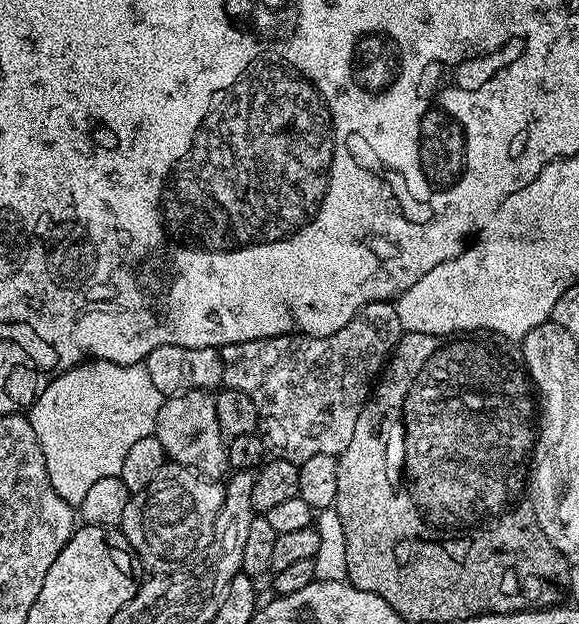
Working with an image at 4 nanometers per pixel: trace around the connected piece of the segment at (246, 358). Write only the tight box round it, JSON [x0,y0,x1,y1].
[221,301,403,464]

